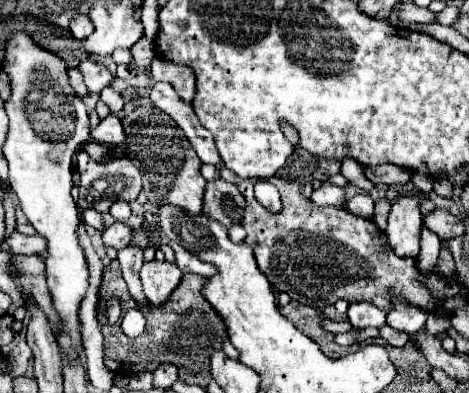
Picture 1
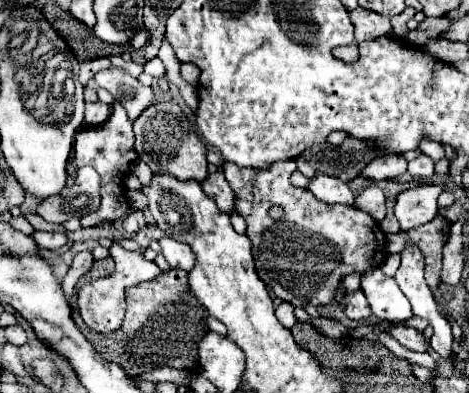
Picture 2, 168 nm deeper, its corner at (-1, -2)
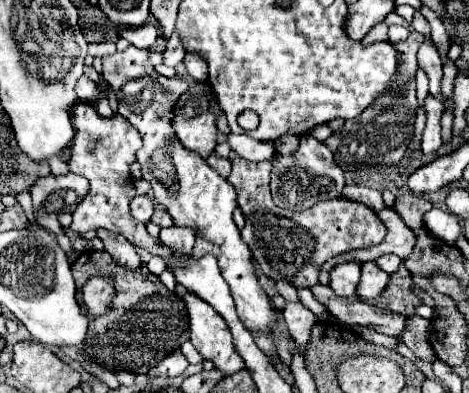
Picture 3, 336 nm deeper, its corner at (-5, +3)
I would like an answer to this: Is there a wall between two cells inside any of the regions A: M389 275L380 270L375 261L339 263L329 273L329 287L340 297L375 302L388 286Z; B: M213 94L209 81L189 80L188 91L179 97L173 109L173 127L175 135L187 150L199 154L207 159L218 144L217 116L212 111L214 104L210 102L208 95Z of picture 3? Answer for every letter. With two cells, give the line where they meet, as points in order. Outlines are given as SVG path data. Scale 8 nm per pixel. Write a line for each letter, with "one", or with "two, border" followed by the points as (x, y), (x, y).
A: two, border (360, 264), (359, 279), (354, 290), (356, 296)
B: one

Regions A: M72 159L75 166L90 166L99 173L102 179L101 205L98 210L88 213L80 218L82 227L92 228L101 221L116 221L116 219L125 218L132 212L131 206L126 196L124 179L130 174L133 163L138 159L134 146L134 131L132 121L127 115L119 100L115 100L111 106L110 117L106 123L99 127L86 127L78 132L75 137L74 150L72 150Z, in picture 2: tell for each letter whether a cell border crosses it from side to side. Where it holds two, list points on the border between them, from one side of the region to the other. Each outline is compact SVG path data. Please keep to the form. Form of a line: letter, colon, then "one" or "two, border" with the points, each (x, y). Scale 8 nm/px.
A: one

